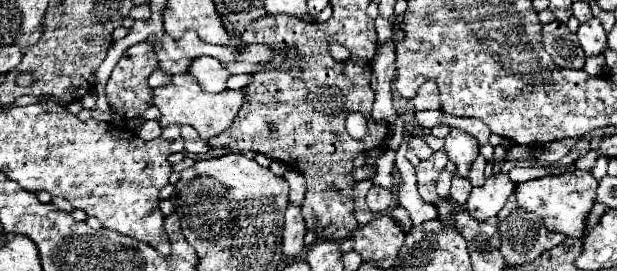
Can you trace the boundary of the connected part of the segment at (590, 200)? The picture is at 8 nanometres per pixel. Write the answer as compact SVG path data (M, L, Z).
M572 170L564 174L550 174L544 178L534 178L522 184L516 184L514 196L518 200L518 206L526 212L538 214L548 230L566 234L570 238L582 238L586 236L586 220L596 204L596 188L598 182L588 170Z

